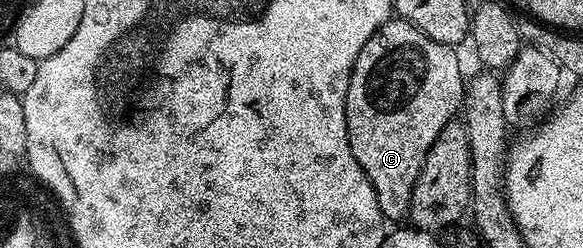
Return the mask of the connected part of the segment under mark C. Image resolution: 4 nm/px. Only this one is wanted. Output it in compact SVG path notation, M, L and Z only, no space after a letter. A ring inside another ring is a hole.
M397 20L382 26L378 33L369 37L359 56L355 56L345 105L347 136L351 140L351 152L355 152L359 168L363 168L367 180L371 180L375 200L379 200L379 208L390 223L400 223L397 222L400 218L408 219L409 207L413 205L413 189L429 149L435 144L439 132L443 132L445 125L454 121L462 109L467 78L461 75L457 53L454 47L431 40L410 22ZM377 50L394 50L393 58L397 62L377 62Z

